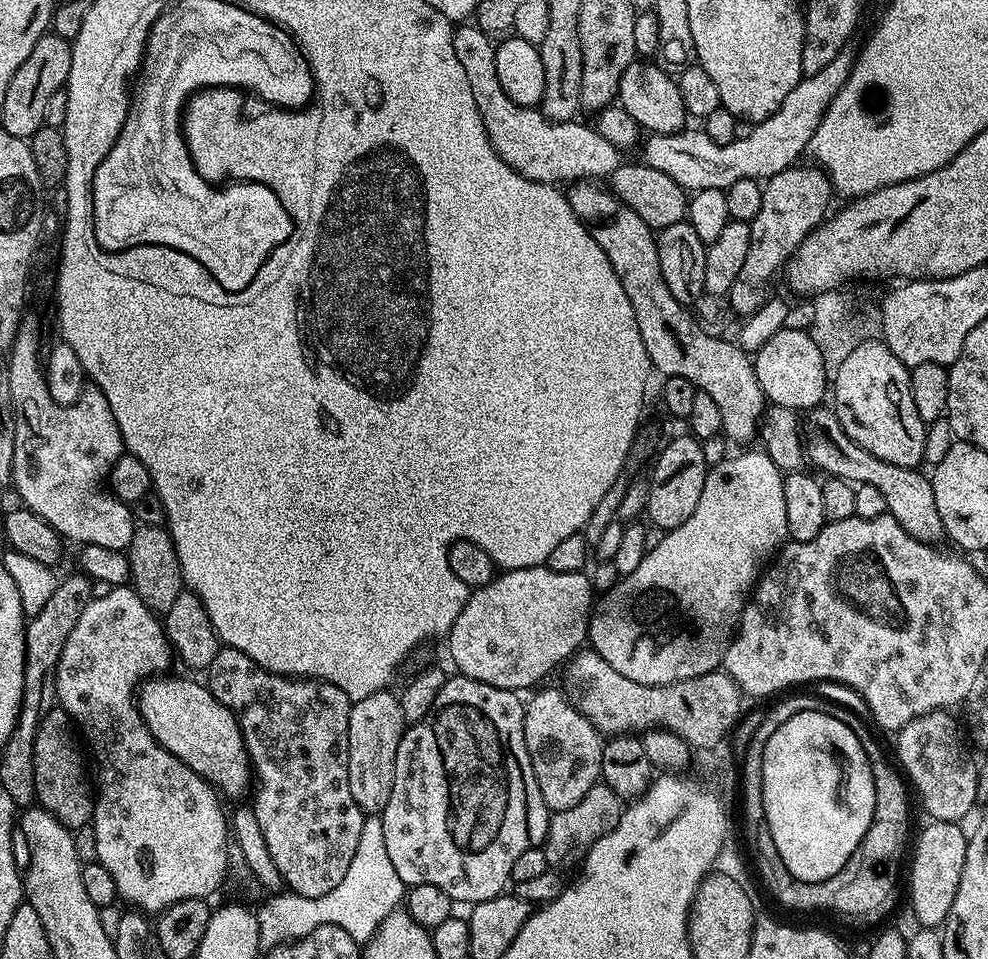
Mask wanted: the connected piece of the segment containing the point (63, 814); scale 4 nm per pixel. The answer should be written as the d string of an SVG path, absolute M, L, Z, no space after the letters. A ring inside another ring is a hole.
M54 706L40 724L32 745L34 746L34 790L36 804L46 809L60 824L75 830L92 823L94 807L94 784L88 781L88 772L84 769L84 756L72 737L74 724L67 712Z

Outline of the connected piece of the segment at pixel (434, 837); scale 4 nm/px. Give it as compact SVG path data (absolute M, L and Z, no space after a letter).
M456 674L445 679L442 690L438 690L438 698L434 698L434 706L426 718L417 724L405 727L404 736L400 739L398 754L394 762L394 786L390 790L390 802L386 802L380 816L382 830L386 838L386 854L390 854L390 862L394 862L394 870L398 870L398 878L402 878L405 886L413 884L429 884L446 890L453 901L465 900L468 906L481 904L490 898L501 895L504 887L509 887L512 879L514 860L530 848L541 847L548 834L550 809L544 805L541 790L534 778L534 770L530 762L530 754L524 741L524 710L525 701L519 700L517 693L511 688L495 688L483 684L481 680L471 680L463 674Z

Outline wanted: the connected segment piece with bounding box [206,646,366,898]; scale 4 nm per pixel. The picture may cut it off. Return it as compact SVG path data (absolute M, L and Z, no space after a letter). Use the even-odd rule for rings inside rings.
M222 646L206 669L206 686L236 715L254 773L256 812L266 849L281 872L283 883L306 898L322 898L342 882L366 819L350 794L348 777L348 727L353 701L338 686L325 680L280 676L258 666L242 650Z

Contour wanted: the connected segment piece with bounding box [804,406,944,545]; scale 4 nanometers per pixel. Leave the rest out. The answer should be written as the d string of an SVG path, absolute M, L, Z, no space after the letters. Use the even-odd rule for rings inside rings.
M817 406L807 409L804 418L804 441L806 460L813 469L821 468L829 477L848 480L854 485L873 484L886 498L887 515L893 516L914 538L935 545L936 539L944 536L944 527L938 518L938 506L934 506L932 481L923 476L920 468L894 466L894 462L882 462L874 458L858 442L854 442L842 430L839 418L831 407Z

